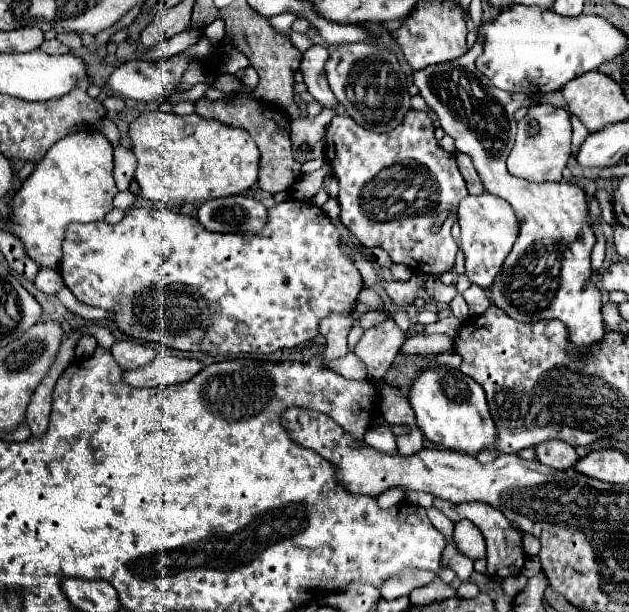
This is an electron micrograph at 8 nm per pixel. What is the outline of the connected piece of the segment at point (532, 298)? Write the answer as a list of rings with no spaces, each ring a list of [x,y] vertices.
[[[479,40],[475,46],[465,52],[461,58],[435,64],[429,68],[423,68],[413,74],[413,84],[419,88],[423,100],[435,110],[439,116],[441,128],[455,140],[455,150],[461,154],[471,156],[473,166],[485,186],[487,192],[505,198],[505,202],[511,204],[517,224],[519,224],[519,236],[505,258],[505,264],[501,266],[501,272],[497,274],[497,280],[491,284],[491,302],[493,306],[501,308],[507,316],[511,316],[517,322],[539,322],[539,320],[551,320],[557,318],[567,328],[567,354],[571,358],[579,358],[593,352],[593,346],[599,344],[605,336],[605,322],[601,318],[601,292],[591,282],[591,250],[595,244],[595,234],[591,226],[587,224],[587,198],[585,192],[569,182],[545,182],[545,184],[533,184],[529,180],[521,180],[509,174],[507,170],[507,156],[513,148],[513,136],[517,132],[517,122],[513,118],[513,112],[521,106],[537,104],[539,98],[531,98],[525,94],[509,94],[491,84],[487,76],[481,76],[481,72],[475,68],[475,58],[481,52]]]

